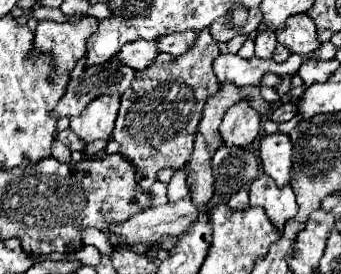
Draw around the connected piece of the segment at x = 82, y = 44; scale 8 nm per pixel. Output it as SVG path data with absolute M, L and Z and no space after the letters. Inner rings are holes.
M85 17L80 21L56 23L41 21L28 59L38 55L52 57L52 69L68 75L86 53L86 39L96 31L98 20Z

